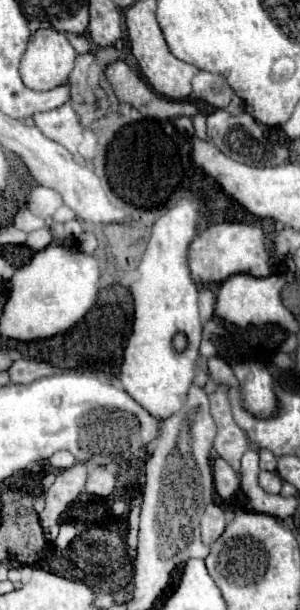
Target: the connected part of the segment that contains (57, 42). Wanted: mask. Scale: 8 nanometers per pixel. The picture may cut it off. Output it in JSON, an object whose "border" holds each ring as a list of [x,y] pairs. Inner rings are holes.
{"border":[[[54,29],[36,31],[20,63],[20,75],[26,87],[48,91],[66,83],[74,67],[76,51],[64,33]]]}

